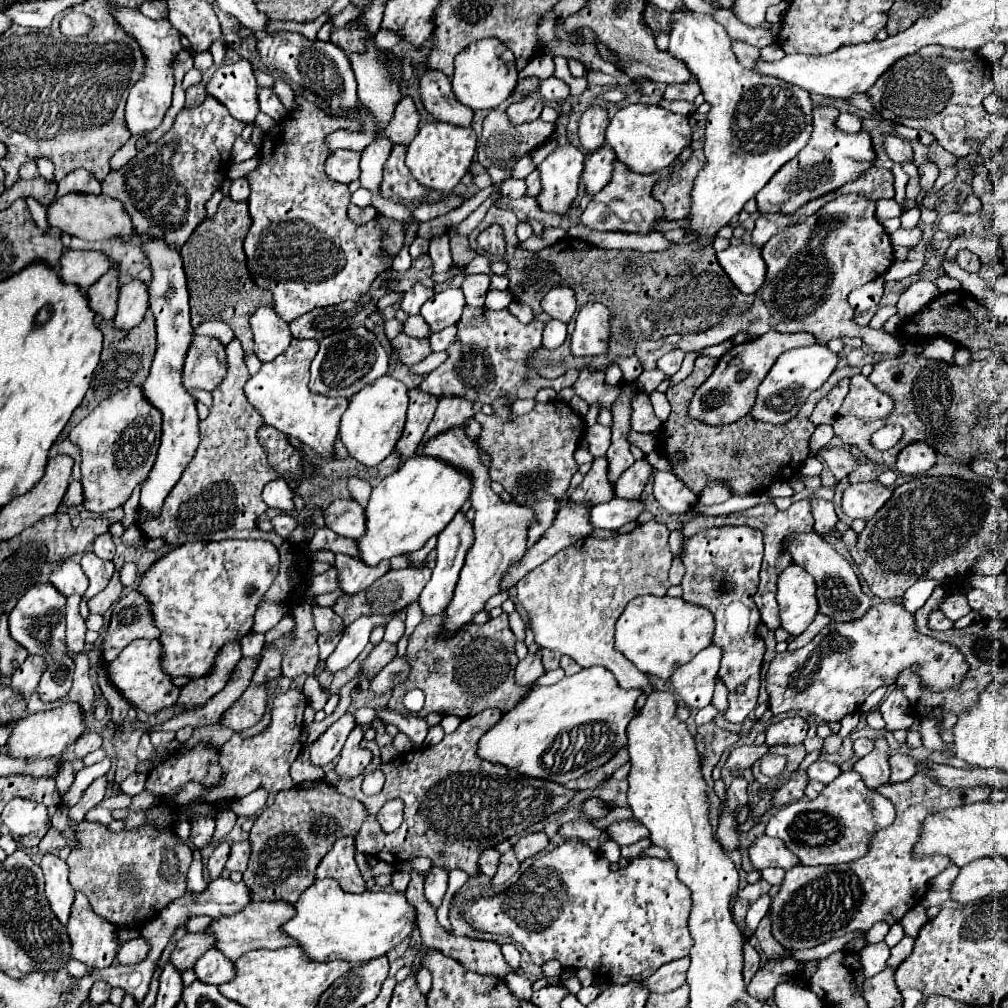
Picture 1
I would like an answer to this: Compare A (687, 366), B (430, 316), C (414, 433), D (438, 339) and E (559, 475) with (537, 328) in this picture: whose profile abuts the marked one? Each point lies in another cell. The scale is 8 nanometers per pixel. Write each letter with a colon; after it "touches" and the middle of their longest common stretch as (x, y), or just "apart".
A: apart
B: touches (460, 315)
C: touches (427, 392)
D: touches (454, 338)
E: touches (504, 401)

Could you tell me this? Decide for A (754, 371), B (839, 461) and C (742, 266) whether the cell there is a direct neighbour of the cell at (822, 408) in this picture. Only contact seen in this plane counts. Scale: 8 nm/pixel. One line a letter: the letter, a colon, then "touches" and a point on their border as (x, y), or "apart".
A: apart
B: apart
C: apart

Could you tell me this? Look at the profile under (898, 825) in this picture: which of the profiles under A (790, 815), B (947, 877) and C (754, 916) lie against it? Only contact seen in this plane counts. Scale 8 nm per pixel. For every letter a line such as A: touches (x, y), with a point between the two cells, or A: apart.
A: touches (871, 838)
B: touches (936, 875)
C: touches (769, 906)

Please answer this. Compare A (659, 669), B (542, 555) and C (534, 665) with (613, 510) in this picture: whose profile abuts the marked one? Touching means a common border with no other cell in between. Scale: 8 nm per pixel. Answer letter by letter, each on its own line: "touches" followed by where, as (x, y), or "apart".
A: apart
B: touches (588, 519)
C: apart

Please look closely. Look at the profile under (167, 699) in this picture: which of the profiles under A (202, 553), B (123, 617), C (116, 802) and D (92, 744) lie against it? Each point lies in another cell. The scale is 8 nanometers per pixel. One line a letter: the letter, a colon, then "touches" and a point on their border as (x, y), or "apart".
A: touches (160, 660)
B: touches (128, 644)
C: apart
D: apart

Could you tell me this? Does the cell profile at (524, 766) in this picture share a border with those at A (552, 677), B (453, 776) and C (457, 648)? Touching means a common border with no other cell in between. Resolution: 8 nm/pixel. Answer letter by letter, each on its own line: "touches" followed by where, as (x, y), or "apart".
A: touches (549, 684)
B: touches (505, 766)
C: touches (516, 703)

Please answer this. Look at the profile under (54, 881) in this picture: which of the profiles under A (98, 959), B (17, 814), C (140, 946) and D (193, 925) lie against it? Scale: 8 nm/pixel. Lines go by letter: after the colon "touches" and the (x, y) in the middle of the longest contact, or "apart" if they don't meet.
A: touches (70, 907)
B: apart
C: apart
D: apart

